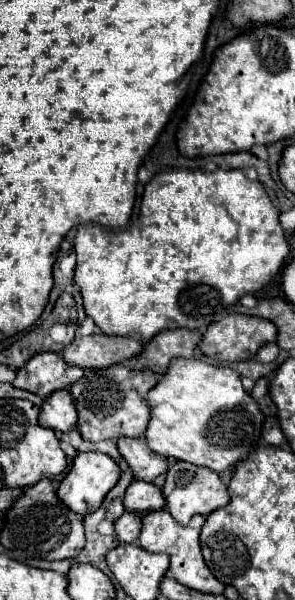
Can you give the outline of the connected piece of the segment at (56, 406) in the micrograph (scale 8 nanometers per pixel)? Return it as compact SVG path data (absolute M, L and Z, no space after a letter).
M56 390L50 394L50 398L44 400L38 416L38 424L44 428L52 428L58 432L68 432L70 428L76 426L78 414L72 402L72 396L66 390Z

